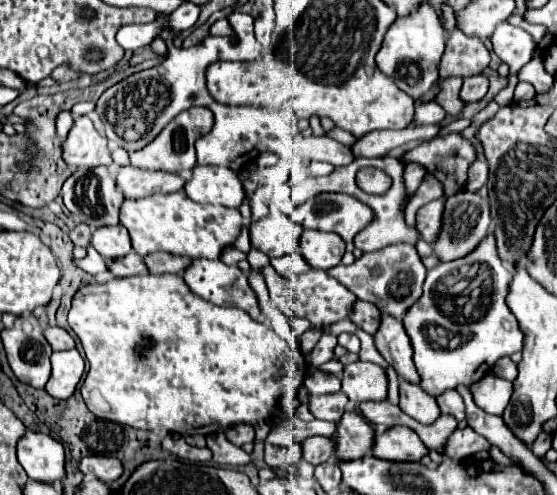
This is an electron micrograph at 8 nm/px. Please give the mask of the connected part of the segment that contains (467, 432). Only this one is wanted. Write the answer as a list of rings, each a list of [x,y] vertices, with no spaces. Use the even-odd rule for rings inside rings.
[[[464,427],[464,429],[456,429],[448,437],[448,443],[444,443],[442,455],[450,457],[454,461],[462,461],[482,449],[488,451],[490,443],[482,435],[476,435],[476,431],[472,431],[472,427]]]

